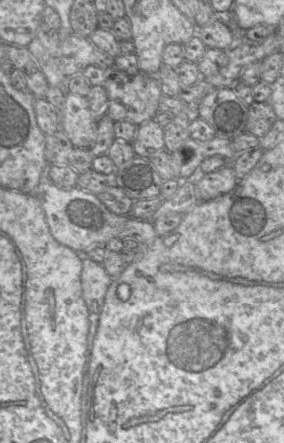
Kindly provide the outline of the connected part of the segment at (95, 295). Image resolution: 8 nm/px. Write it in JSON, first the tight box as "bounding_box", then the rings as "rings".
{"bounding_box":[81,258,112,363],"rings":[[[82,258],[81,287],[82,297],[88,310],[88,363],[94,338],[97,334],[106,293],[112,282],[111,276],[101,264]]]}

